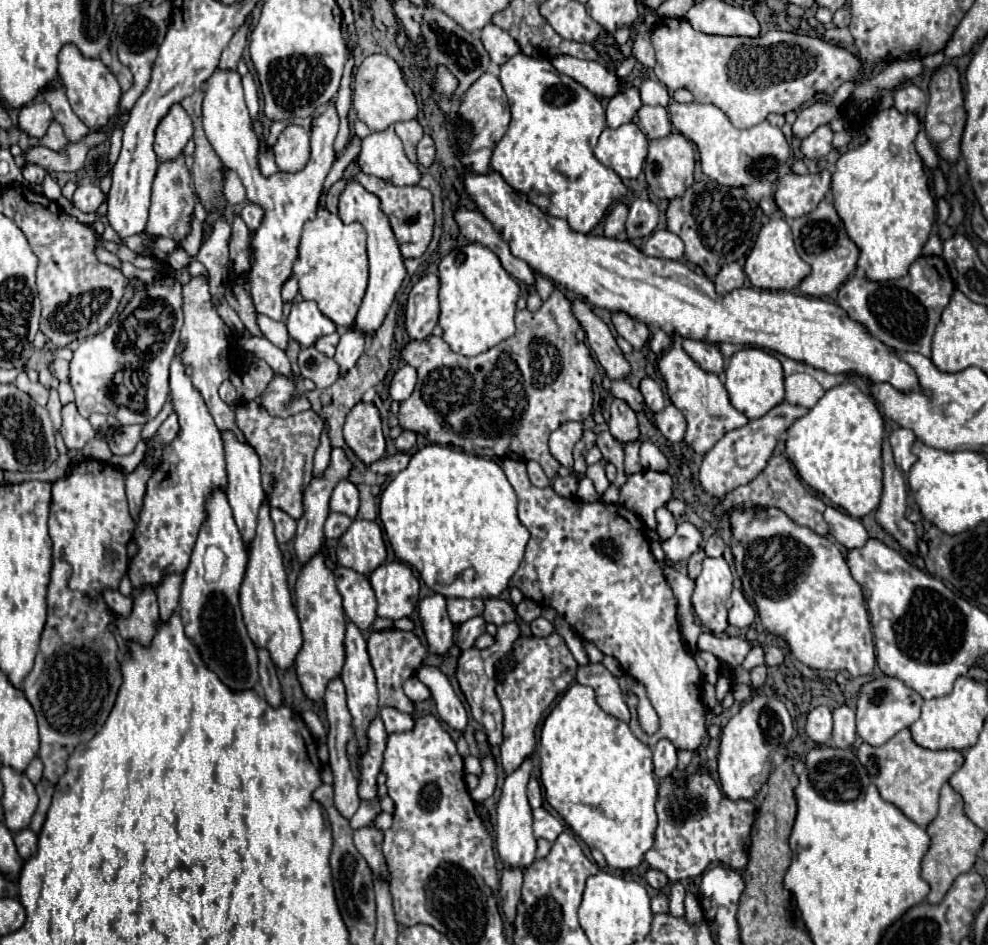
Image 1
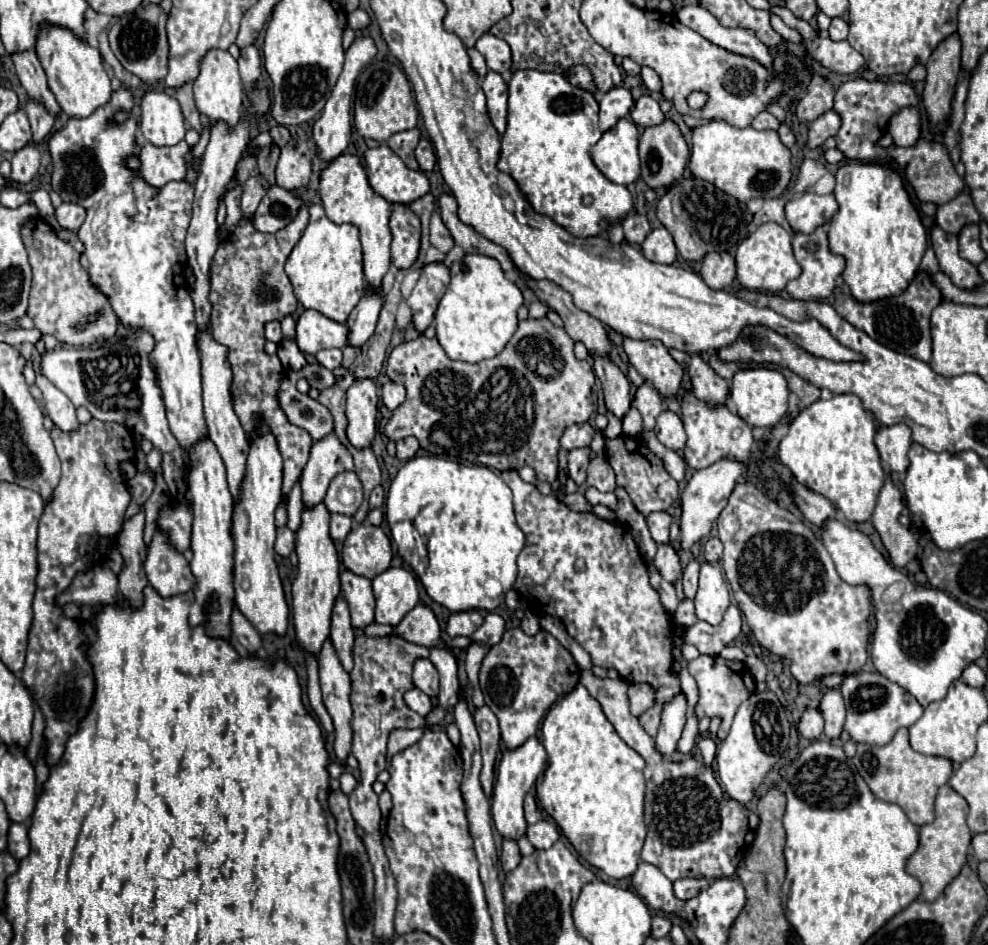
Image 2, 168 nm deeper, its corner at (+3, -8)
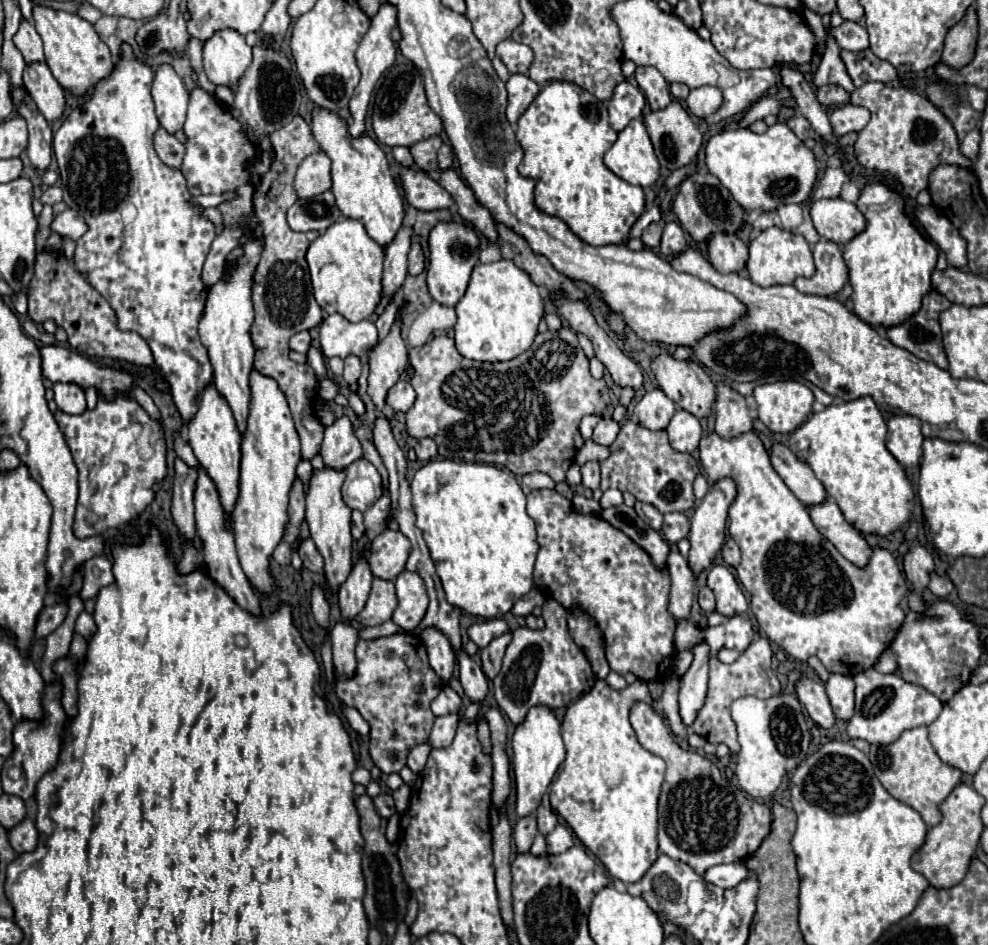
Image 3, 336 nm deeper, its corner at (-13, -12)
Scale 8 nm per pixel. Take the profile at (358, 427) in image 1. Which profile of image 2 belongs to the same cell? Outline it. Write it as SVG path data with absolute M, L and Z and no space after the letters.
M356 378L346 392L346 418L348 418L348 438L356 448L366 448L372 444L376 434L378 416L378 380L376 378Z

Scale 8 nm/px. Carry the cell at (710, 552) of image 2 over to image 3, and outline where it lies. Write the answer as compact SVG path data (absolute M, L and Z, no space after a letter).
M732 538L722 546L722 558L728 566L738 566L740 564L740 548L736 546L736 542Z

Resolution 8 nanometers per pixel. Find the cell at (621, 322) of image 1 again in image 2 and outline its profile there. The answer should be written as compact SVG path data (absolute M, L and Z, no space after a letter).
M624 338L624 350L638 374L646 382L652 382L662 396L674 398L680 394L684 368L670 356L662 342Z

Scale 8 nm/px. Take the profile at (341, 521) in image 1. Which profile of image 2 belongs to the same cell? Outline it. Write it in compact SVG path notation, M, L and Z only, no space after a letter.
M332 514L330 520L330 534L334 540L344 540L348 536L348 532L352 530L352 518L344 516L344 514Z

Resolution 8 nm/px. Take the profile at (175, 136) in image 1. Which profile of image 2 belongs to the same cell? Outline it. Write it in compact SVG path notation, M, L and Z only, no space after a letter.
M148 88L140 98L140 132L154 146L174 146L184 138L184 118L176 98Z

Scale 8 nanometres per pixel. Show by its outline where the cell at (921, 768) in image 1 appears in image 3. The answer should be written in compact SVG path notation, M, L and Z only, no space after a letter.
M912 728L906 730L896 742L886 746L872 746L870 748L870 762L874 766L874 774L880 780L880 784L888 790L890 796L896 800L908 804L910 808L918 810L926 826L936 826L942 818L940 814L940 802L956 788L956 784L962 778L962 772L954 766L944 764L938 754L934 752L930 740L928 740L928 728Z

